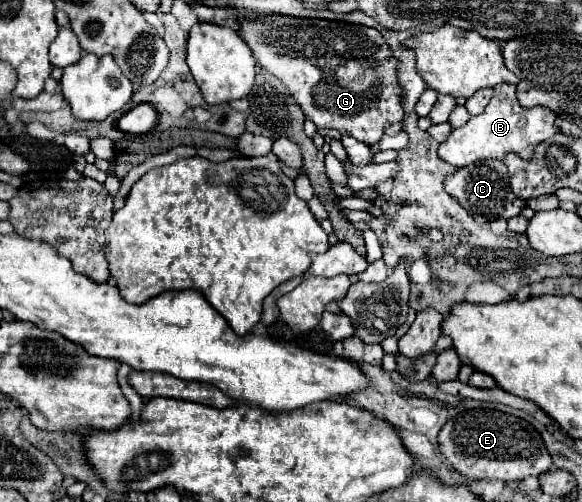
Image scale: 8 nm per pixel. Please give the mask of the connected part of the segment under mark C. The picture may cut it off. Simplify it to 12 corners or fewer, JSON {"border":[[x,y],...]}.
{"border":[[499,159],[447,175],[445,191],[471,215],[511,219],[527,201]]}

